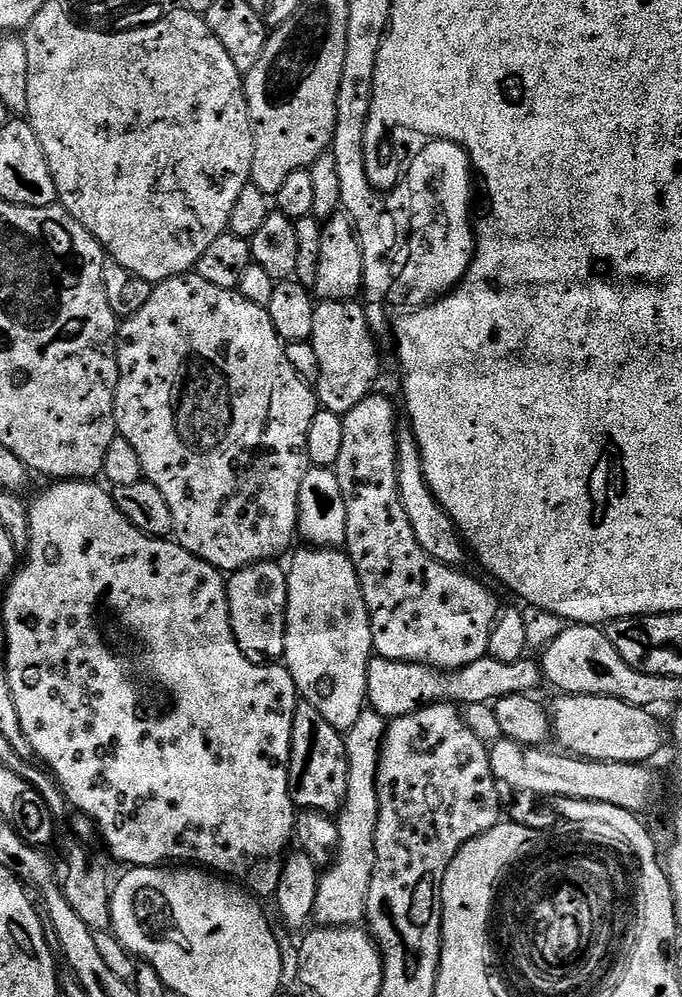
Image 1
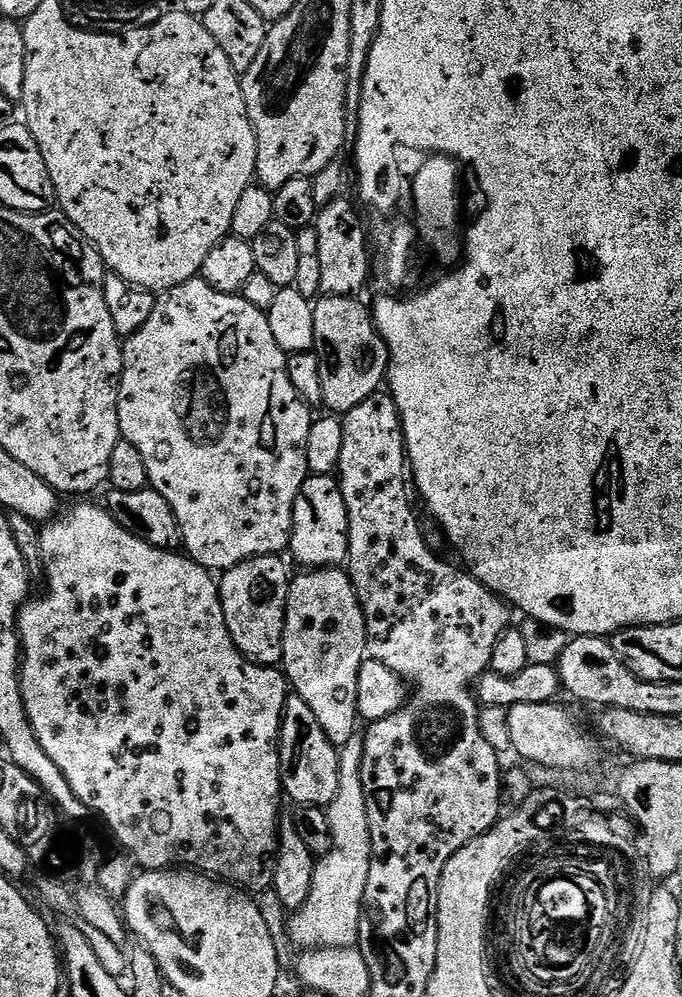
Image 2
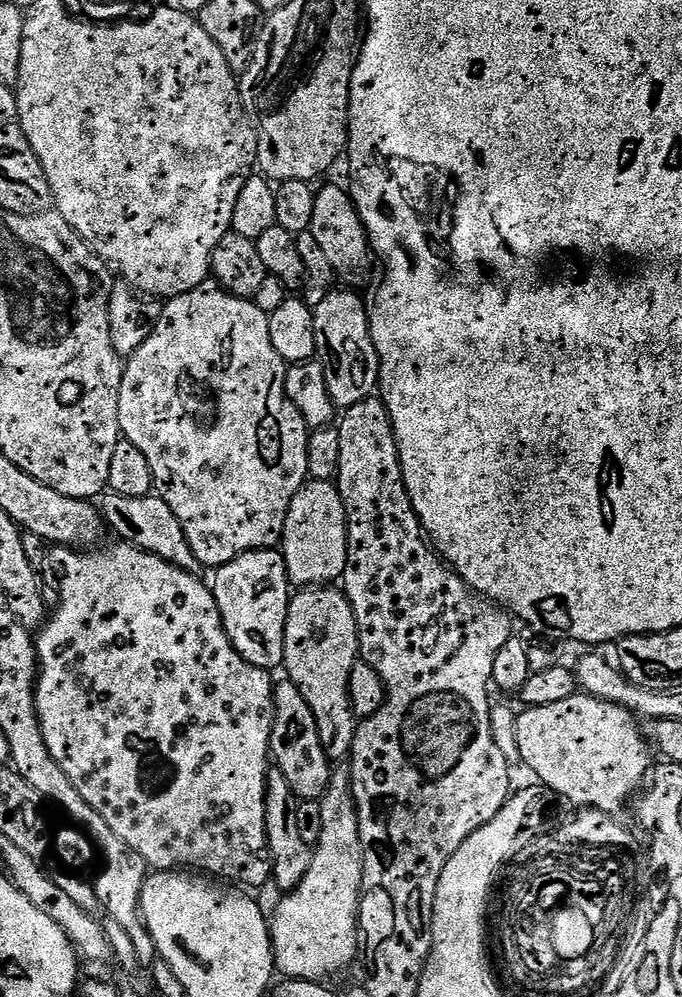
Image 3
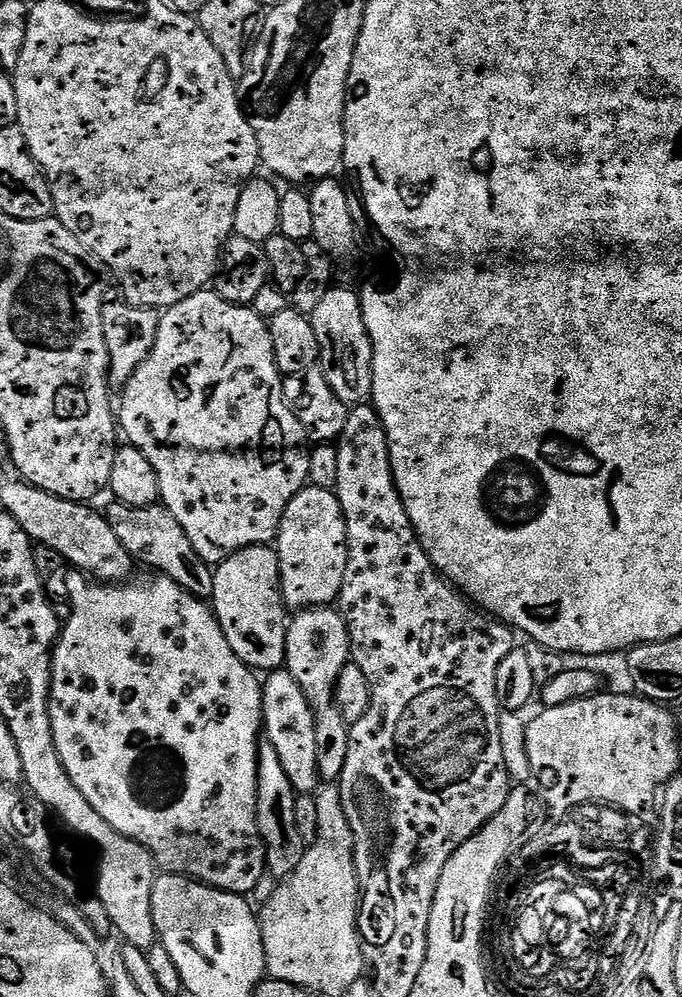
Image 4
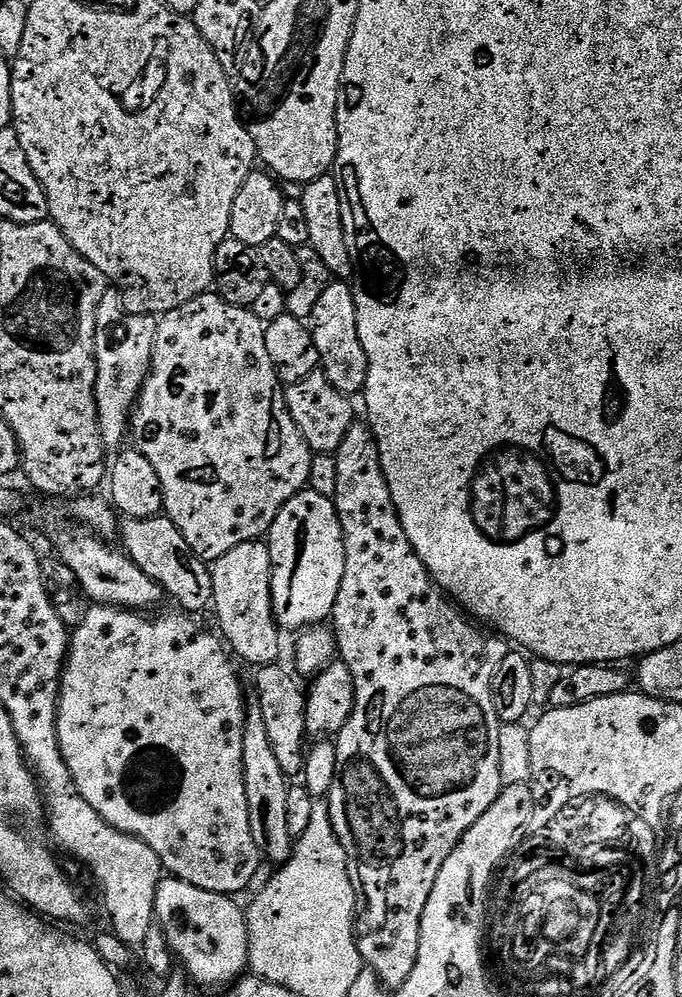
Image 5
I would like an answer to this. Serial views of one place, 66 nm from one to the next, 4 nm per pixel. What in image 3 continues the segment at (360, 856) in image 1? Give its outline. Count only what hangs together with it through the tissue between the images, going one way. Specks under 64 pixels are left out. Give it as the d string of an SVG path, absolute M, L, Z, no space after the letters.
M333 771L332 780L328 783L326 794L319 801L322 810L322 838L314 846L312 853L312 861L310 862L310 870L306 870L306 878L302 878L302 882L294 889L293 892L287 893L284 901L278 906L278 910L270 918L270 931L272 933L272 953L276 959L277 969L285 977L294 980L315 980L323 981L324 976L332 976L335 972L340 972L355 956L358 956L358 921L360 919L360 898L364 891L364 851L362 850L362 838L358 830L358 814L356 813L356 803L352 797L352 782L347 771Z

